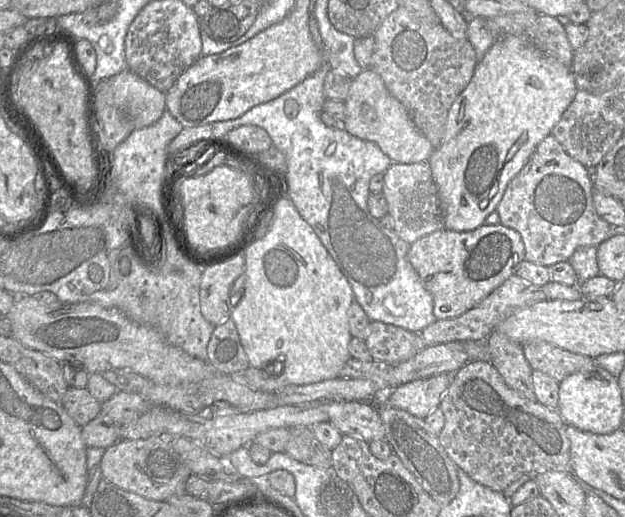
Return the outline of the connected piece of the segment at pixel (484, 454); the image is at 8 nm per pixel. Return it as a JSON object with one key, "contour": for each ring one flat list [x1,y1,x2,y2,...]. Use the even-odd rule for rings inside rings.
{"contour":[[470,360,452,374,438,407,445,418,440,444,458,468,483,486,502,492,524,474,571,471,570,442,559,412,510,388,489,360]]}

